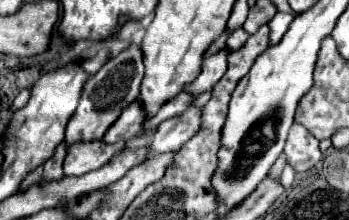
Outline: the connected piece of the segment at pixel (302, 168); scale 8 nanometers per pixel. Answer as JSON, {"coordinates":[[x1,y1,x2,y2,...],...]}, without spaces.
{"coordinates":[[294,124,288,134,286,154,288,154,288,164,292,164,296,172,306,172,314,168,322,158,318,140,300,124]]}

